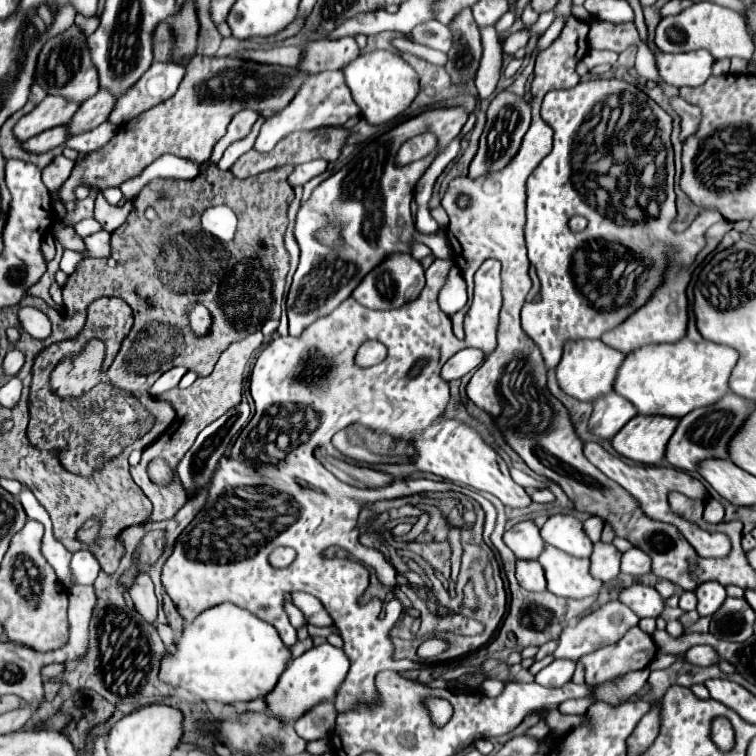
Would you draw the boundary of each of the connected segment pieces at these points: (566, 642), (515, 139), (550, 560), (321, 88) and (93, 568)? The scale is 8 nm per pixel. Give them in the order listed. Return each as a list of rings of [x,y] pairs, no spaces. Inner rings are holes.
[[[615,600],[615,602],[607,602],[605,606],[601,606],[599,610],[583,616],[581,620],[577,620],[575,624],[569,624],[563,632],[561,632],[561,638],[559,638],[559,646],[557,650],[553,652],[555,658],[569,658],[569,660],[579,660],[581,656],[589,654],[589,652],[595,652],[597,648],[603,648],[603,646],[609,646],[609,644],[615,644],[619,638],[623,638],[623,634],[631,628],[631,626],[637,626],[640,618],[633,614],[633,610],[629,606],[625,606],[623,602]]]
[[[499,92],[487,110],[487,124],[479,142],[479,150],[469,166],[469,178],[479,178],[485,176],[489,172],[499,172],[503,170],[517,154],[517,150],[521,148],[523,136],[529,130],[531,124],[531,108],[523,98],[517,98],[511,92]]]
[[[547,546],[545,552],[539,558],[539,564],[545,570],[545,578],[547,578],[547,588],[551,594],[561,596],[561,598],[587,598],[587,596],[595,596],[599,594],[603,582],[597,582],[591,574],[589,574],[589,560],[585,558],[575,558],[569,556],[553,546]]]
[[[341,70],[309,74],[305,78],[305,82],[301,84],[299,92],[295,94],[295,98],[261,126],[261,132],[253,144],[253,150],[271,152],[279,140],[283,140],[285,136],[289,136],[293,132],[299,132],[299,130],[305,132],[305,130],[313,130],[313,128],[321,128],[321,126],[343,126],[349,118],[359,116],[359,114],[361,114],[359,106],[353,102],[351,92],[345,86]]]
[[[79,550],[71,558],[73,584],[93,584],[99,574],[99,562],[89,550]]]

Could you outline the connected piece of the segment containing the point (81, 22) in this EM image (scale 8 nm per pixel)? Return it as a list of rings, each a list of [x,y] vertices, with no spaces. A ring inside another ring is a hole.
[[[77,14],[75,22],[77,22],[77,26],[81,26],[87,34],[93,34],[93,32],[97,30],[97,26],[99,26],[99,16],[97,16],[97,14],[95,14],[95,16],[83,16],[83,14]]]

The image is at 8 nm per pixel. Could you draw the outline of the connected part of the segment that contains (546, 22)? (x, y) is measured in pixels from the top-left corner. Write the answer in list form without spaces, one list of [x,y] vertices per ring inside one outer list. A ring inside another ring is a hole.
[[[553,10],[541,14],[541,16],[537,18],[537,22],[535,22],[531,28],[527,28],[527,30],[529,30],[529,36],[541,36],[541,34],[551,26],[553,20],[555,20],[555,12],[553,12]]]

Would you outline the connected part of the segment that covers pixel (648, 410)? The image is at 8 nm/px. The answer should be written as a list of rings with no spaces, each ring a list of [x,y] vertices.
[[[691,322],[687,336],[681,342],[645,346],[627,354],[615,380],[615,392],[633,402],[639,414],[683,418],[687,412],[709,406],[729,392],[727,380],[737,360],[737,350],[705,340],[695,322]]]

